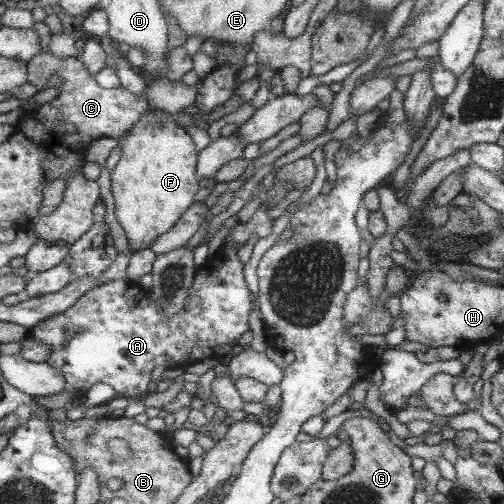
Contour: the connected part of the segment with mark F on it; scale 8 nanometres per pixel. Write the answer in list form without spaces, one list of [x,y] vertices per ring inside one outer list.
[[[149,108],[122,138],[122,154],[111,170],[115,215],[127,237],[127,251],[145,250],[170,231],[189,210],[197,192],[195,146],[171,118],[159,118]]]

